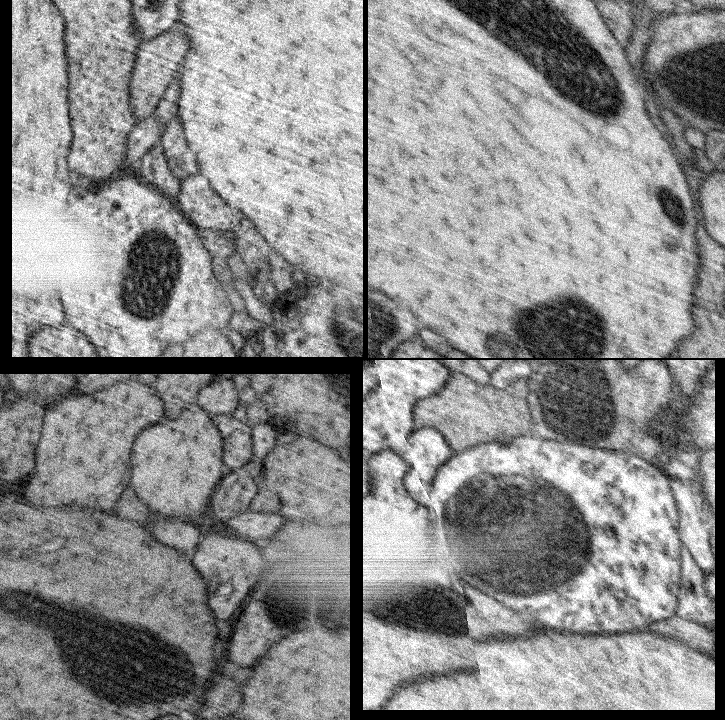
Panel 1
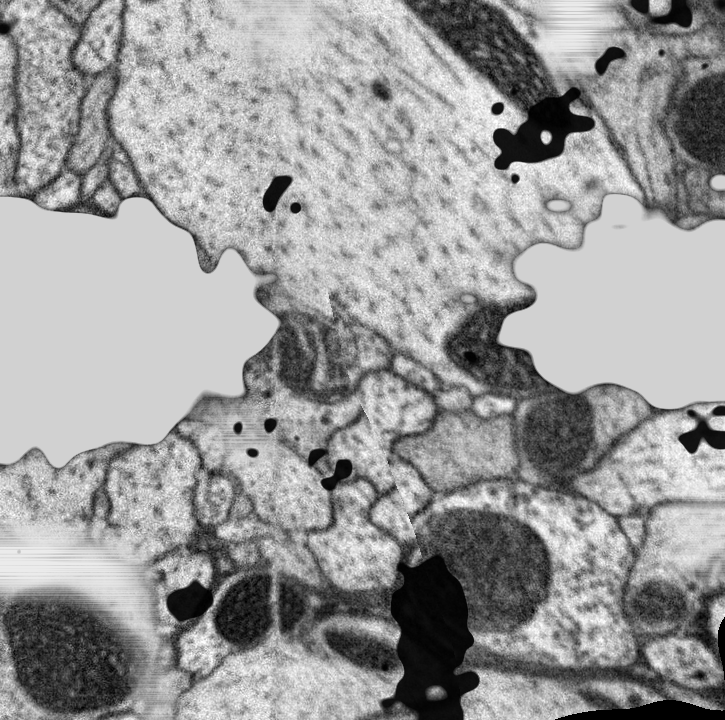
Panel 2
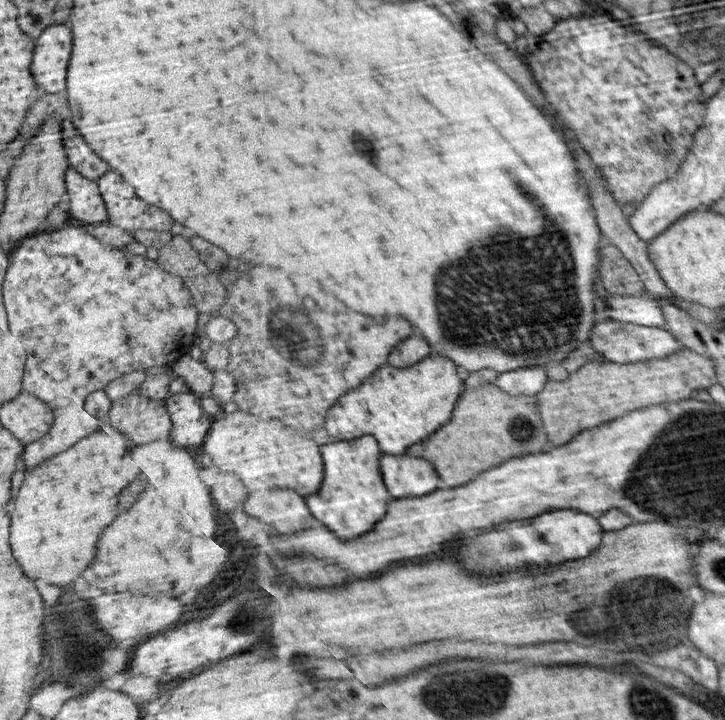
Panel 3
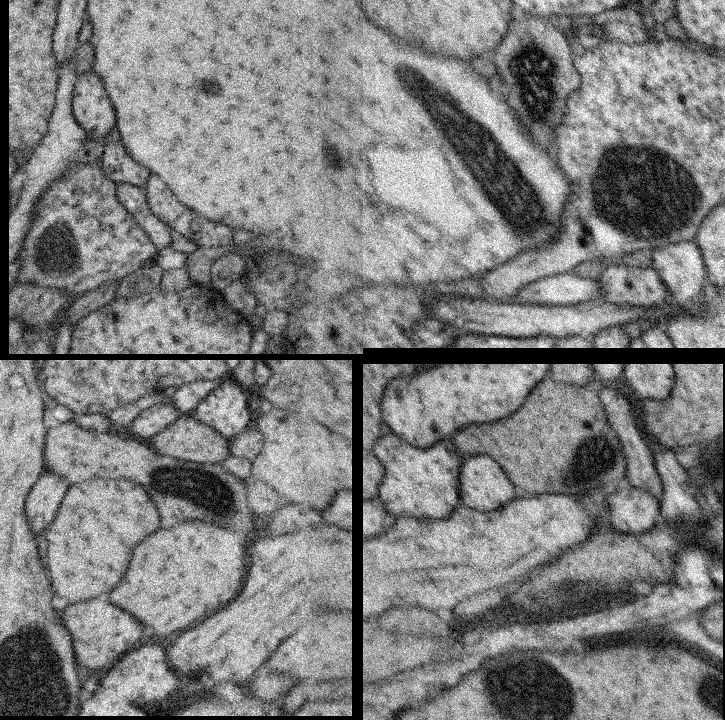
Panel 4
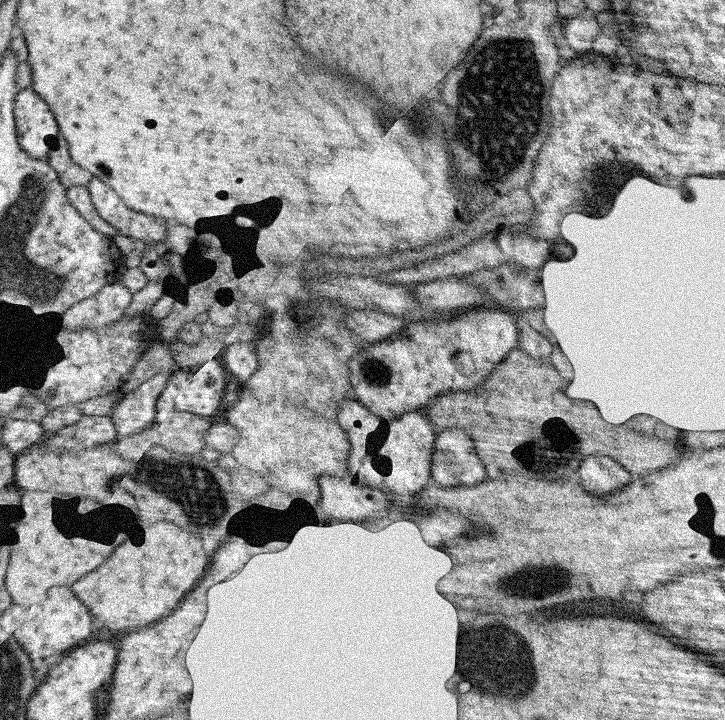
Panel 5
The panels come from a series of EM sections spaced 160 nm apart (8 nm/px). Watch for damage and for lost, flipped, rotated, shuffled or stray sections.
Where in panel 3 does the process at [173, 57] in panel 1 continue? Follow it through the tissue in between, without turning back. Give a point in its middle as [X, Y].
[36, 184]

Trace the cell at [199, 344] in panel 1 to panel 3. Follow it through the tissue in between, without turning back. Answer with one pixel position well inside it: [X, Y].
[142, 420]

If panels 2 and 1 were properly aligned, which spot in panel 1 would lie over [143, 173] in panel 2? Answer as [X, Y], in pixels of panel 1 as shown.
[185, 153]

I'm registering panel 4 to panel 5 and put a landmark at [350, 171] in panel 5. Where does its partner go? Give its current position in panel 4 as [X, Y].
[397, 156]

